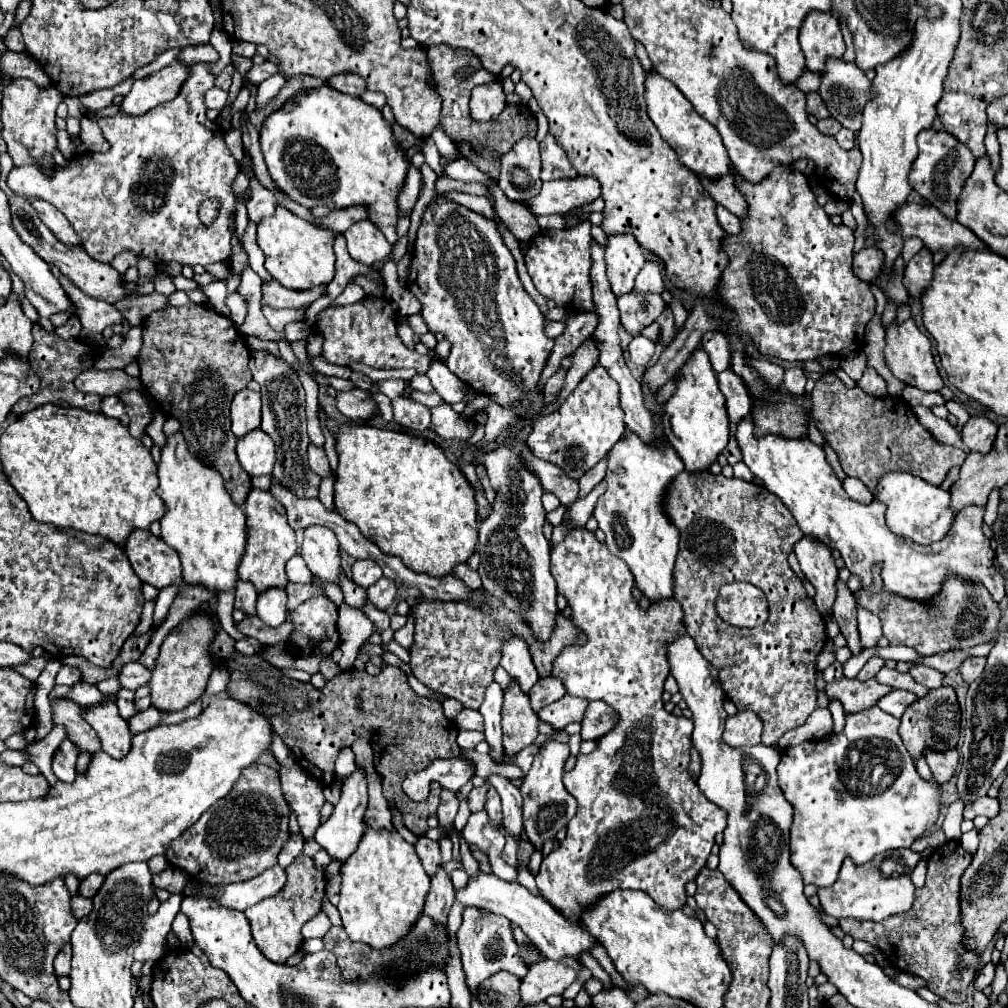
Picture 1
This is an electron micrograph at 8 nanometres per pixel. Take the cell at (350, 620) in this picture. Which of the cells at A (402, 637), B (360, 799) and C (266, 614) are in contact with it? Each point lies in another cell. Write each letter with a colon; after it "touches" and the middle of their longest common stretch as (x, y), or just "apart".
A: apart
B: apart
C: apart

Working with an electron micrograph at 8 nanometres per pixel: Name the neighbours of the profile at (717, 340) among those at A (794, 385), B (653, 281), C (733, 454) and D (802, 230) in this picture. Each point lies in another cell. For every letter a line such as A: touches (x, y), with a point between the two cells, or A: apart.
A: apart
B: apart
C: apart
D: touches (712, 330)

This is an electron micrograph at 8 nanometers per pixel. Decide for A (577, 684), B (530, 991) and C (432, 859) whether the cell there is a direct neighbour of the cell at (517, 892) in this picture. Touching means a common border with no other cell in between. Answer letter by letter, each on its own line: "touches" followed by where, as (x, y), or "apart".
A: touches (558, 910)
B: touches (548, 958)
C: apart

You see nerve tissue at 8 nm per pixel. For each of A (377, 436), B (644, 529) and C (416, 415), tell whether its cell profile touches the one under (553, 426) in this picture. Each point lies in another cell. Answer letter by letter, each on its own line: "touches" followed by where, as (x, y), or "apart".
A: apart
B: touches (615, 443)
C: apart

